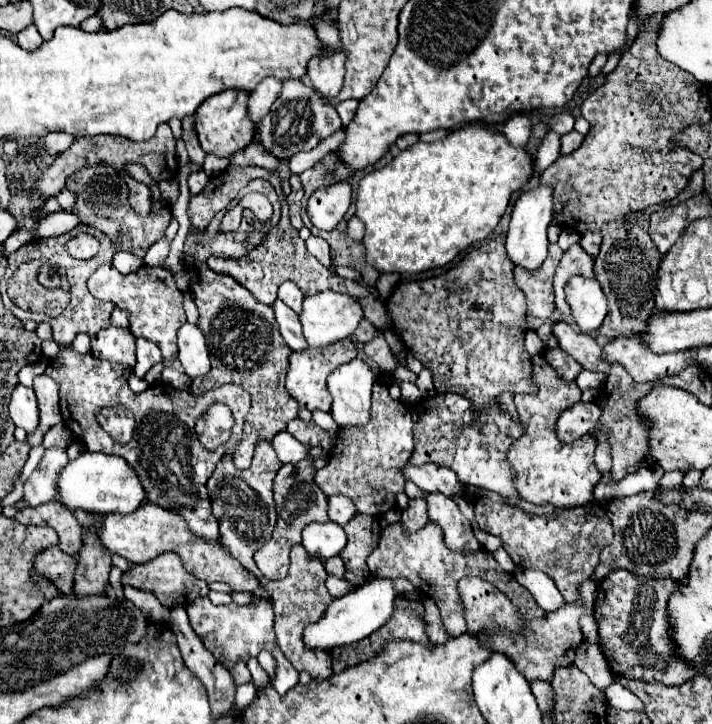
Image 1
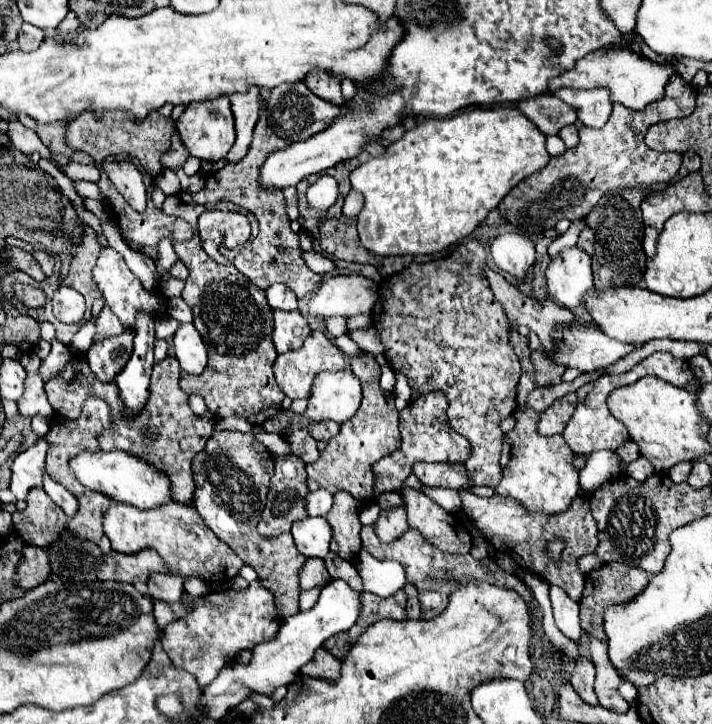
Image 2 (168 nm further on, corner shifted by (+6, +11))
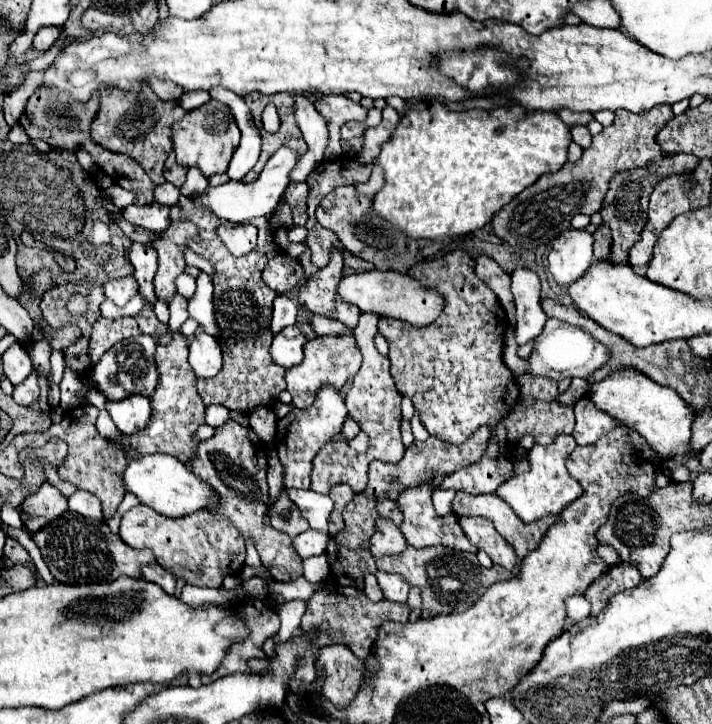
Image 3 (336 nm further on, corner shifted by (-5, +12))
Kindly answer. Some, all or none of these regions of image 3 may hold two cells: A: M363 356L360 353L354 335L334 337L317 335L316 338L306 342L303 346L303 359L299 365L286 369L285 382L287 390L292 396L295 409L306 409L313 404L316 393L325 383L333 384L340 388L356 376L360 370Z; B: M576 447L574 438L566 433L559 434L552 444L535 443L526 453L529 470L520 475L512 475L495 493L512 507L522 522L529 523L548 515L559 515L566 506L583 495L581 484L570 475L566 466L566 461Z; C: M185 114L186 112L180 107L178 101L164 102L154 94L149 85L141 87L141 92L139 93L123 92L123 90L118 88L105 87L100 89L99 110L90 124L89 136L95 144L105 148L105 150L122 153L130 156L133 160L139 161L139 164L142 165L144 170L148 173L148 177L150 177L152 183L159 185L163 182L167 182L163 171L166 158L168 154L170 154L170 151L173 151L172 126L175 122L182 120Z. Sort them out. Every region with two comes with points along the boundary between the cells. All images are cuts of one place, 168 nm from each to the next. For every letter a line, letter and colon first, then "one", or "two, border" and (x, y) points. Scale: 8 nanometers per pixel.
A: one
B: one
C: one

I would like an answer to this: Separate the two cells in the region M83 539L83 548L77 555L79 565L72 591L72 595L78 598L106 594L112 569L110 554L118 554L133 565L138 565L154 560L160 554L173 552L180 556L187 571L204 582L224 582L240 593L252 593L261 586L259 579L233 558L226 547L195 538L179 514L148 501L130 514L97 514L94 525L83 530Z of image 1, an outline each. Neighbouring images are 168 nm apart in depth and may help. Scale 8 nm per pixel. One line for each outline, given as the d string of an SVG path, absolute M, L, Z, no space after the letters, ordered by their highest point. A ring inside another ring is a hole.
M148 501L130 514L102 515L96 532L110 554L118 554L133 565L145 564L160 554L173 552L180 556L187 571L204 582L224 582L240 593L252 593L261 586L259 579L233 558L226 547L195 538L179 514Z
M97 514L94 525L83 530L84 544L77 555L79 565L72 591L72 595L78 598L104 596L110 586L111 555L101 544L96 532L101 517L101 514Z

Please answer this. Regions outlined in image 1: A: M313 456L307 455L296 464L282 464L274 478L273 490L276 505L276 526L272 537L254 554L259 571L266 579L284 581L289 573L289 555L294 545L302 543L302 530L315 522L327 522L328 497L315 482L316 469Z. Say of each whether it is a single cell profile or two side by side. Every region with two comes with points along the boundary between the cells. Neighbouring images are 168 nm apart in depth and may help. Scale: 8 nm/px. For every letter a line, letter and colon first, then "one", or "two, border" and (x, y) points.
A: one

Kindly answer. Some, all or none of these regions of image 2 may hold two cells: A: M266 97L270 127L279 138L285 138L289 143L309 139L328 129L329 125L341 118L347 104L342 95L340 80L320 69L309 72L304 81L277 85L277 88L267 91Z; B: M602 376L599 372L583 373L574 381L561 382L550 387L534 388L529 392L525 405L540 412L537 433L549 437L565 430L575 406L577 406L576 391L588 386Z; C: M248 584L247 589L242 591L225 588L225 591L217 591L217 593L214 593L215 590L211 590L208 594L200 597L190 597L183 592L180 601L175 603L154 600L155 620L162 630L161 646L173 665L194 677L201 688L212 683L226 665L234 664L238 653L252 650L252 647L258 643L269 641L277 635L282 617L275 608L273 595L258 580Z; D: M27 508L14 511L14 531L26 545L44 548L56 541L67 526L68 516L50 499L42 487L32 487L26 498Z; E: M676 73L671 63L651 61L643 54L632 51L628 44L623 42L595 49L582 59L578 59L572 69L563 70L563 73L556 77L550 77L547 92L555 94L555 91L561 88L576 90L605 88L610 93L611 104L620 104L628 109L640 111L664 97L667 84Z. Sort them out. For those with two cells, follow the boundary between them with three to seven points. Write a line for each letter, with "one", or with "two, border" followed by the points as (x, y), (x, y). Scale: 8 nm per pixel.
A: two, border (304, 81), (304, 84), (321, 99), (337, 104), (342, 109)
B: two, border (575, 392), (567, 392), (540, 412)
C: two, border (191, 597), (191, 608), (187, 613), (183, 617), (170, 622), (162, 630)
D: one
E: one

